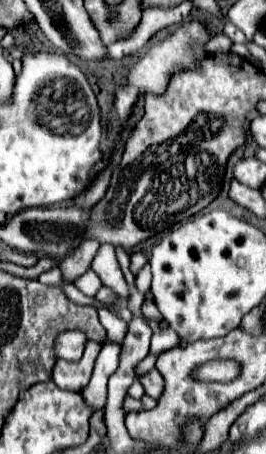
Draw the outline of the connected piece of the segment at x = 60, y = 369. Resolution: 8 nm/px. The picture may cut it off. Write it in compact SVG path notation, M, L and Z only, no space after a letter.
M89 341L87 351L83 353L83 357L77 363L57 361L51 369L51 381L59 389L81 391L81 387L85 387L85 383L89 383L89 375L93 371L93 365L95 365L95 359L97 359L99 351L101 351L101 343Z

